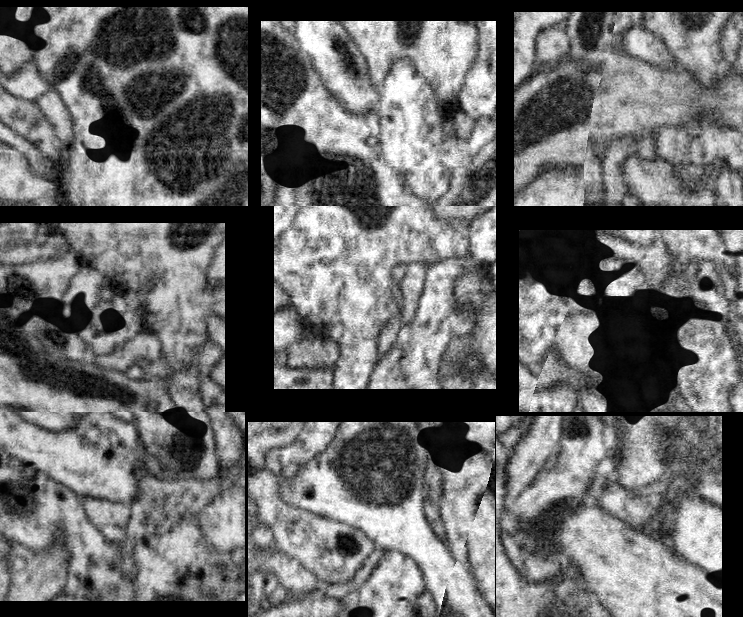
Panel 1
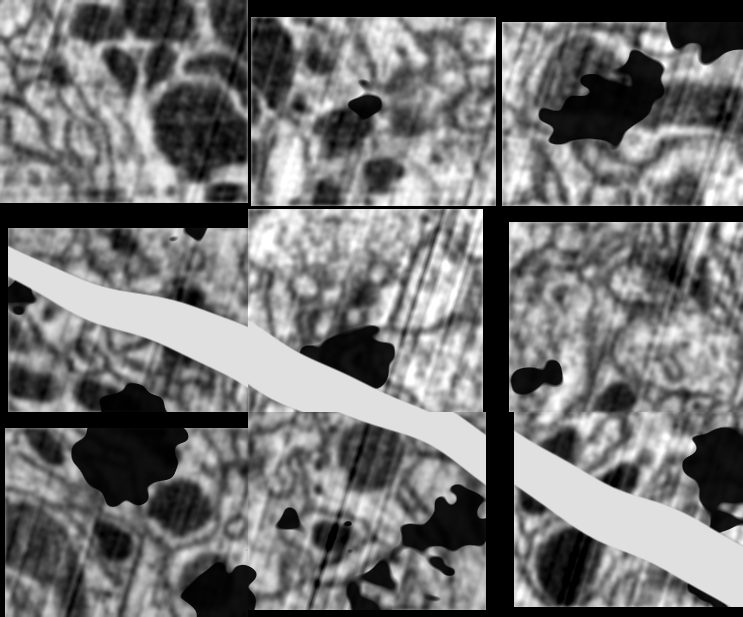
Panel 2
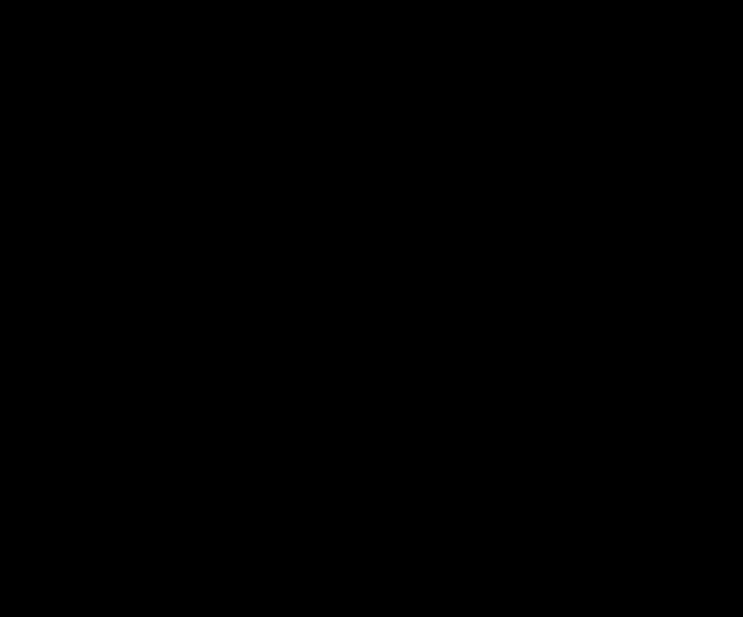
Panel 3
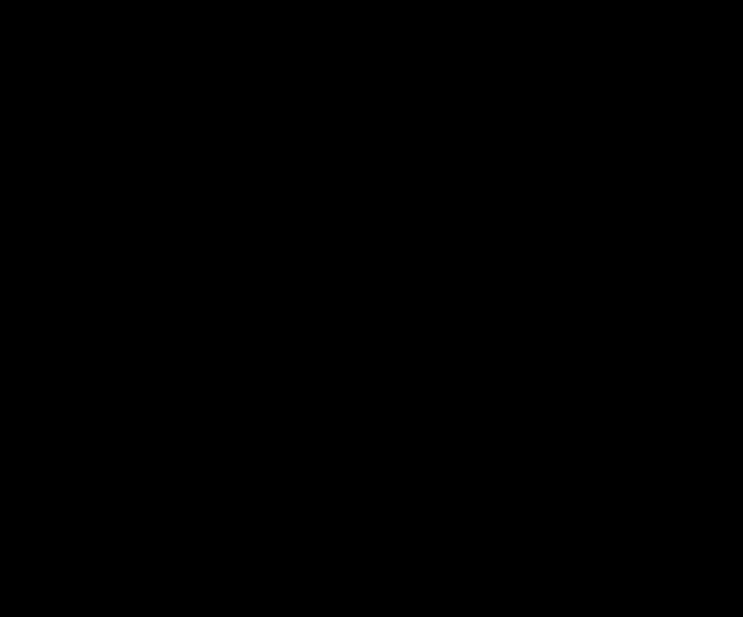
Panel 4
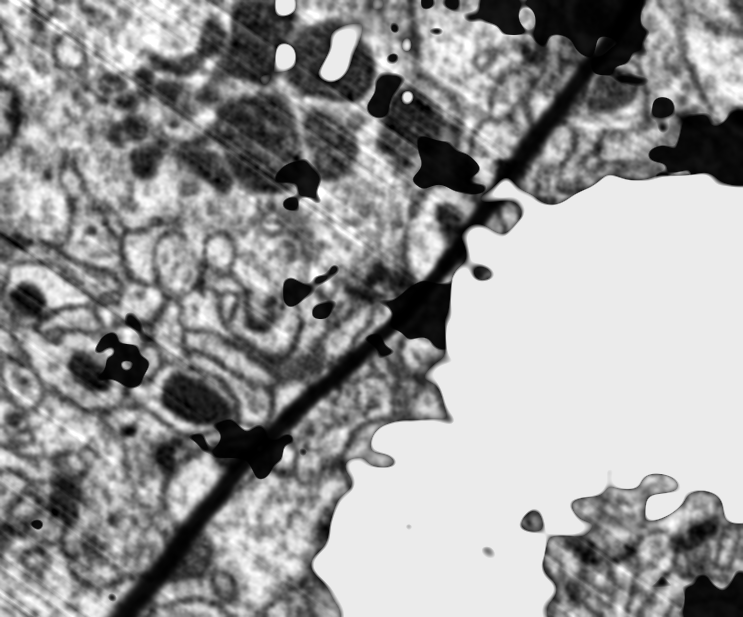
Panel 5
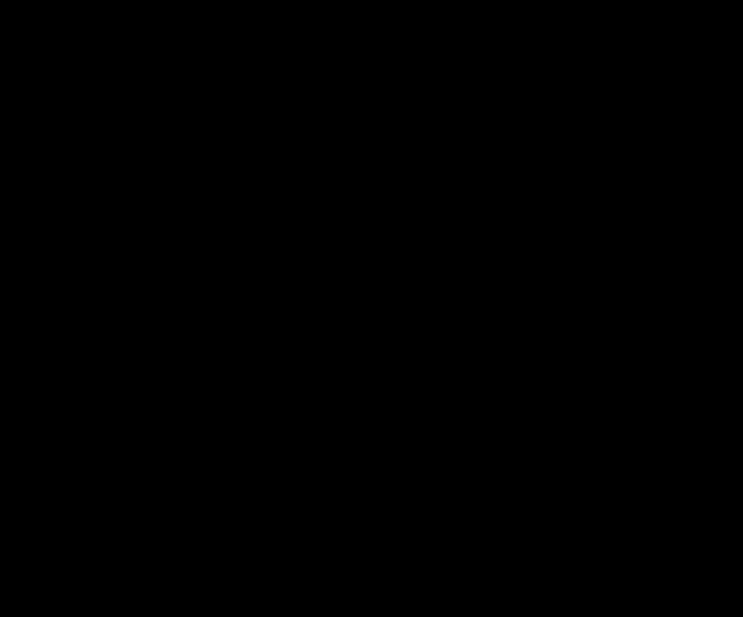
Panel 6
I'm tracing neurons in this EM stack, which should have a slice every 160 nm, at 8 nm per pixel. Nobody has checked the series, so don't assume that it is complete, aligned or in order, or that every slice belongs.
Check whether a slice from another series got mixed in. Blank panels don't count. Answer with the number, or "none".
none

